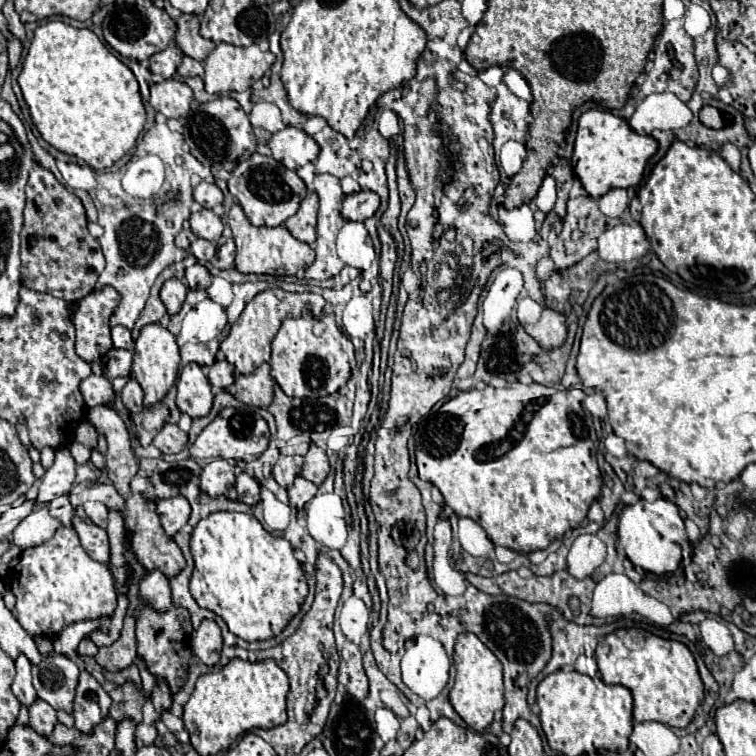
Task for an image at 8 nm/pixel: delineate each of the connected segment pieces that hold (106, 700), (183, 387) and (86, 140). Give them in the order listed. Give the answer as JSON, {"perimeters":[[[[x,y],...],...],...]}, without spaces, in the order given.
{"perimeters":[[[[82,671],[74,699],[76,729],[80,733],[92,733],[94,727],[108,717],[110,705],[112,699],[102,689],[102,685],[88,671]]],[[[188,363],[180,377],[178,377],[178,397],[176,397],[176,405],[182,413],[194,417],[206,417],[212,409],[212,387],[206,379],[206,375],[202,373],[200,365],[196,363]]],[[[62,21],[40,23],[22,63],[18,85],[42,139],[58,151],[86,161],[96,171],[108,169],[122,159],[134,147],[140,131],[144,129],[146,111],[134,73],[118,57],[114,57],[90,29],[76,29]]]]}

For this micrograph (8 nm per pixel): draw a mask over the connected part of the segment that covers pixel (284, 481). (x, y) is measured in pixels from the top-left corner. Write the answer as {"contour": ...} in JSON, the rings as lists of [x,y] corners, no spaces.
{"contour":[[[294,455],[294,457],[280,457],[278,463],[276,463],[274,469],[272,469],[276,483],[286,489],[286,487],[300,475],[302,463],[304,463],[304,457],[300,457],[300,455]]]}

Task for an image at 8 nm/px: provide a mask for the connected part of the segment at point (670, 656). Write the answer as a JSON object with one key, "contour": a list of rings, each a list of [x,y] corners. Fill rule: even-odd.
{"contour":[[[618,629],[596,647],[600,677],[606,685],[624,685],[634,695],[634,721],[658,721],[686,727],[704,697],[696,661],[684,643],[656,637],[644,629]]]}

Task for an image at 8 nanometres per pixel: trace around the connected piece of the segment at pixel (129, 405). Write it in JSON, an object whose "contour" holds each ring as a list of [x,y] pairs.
{"contour":[[[130,375],[128,377],[128,383],[126,387],[120,391],[120,397],[122,397],[122,403],[124,407],[130,411],[130,413],[140,413],[144,407],[142,407],[142,387],[138,385],[138,381]]]}

